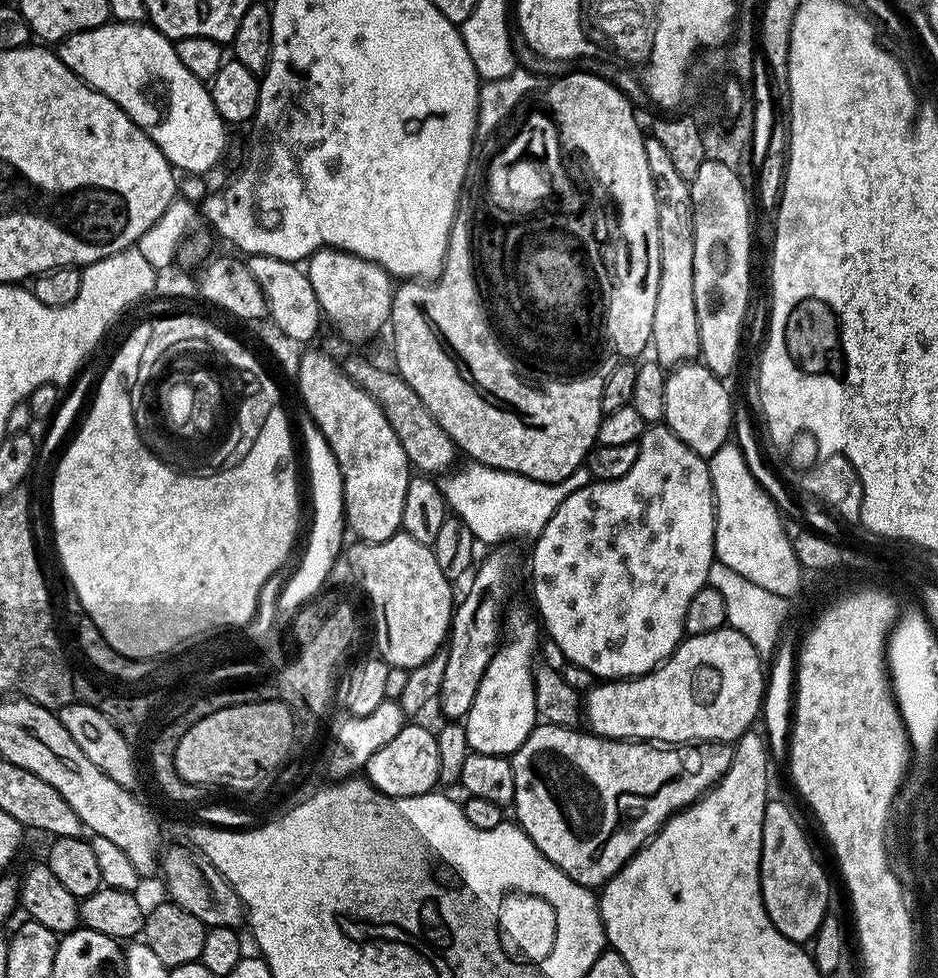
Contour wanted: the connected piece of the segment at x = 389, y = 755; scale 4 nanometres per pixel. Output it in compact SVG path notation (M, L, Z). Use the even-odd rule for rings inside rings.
M420 722L405 723L395 738L390 738L374 758L370 758L366 769L366 779L382 794L410 798L433 791L440 784L438 774L438 742L435 731L423 728Z

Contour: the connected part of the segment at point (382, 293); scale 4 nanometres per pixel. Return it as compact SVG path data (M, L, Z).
M319 248L315 254L308 257L306 271L310 278L310 286L314 286L314 298L318 298L323 319L327 323L329 320L346 339L368 340L383 324L385 327L391 321L394 280L380 264L344 252L341 248Z

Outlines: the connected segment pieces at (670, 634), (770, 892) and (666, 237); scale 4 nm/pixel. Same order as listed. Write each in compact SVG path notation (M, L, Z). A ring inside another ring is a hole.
M667 426L649 427L638 443L638 462L630 466L630 474L622 474L622 478L617 480L593 482L582 490L574 490L568 495L566 502L562 502L562 506L554 510L554 518L546 522L542 534L535 537L533 544L536 545L532 548L532 596L536 599L535 611L542 621L543 631L552 635L553 642L560 647L560 652L568 664L582 666L582 670L590 670L594 678L604 682L644 676L647 672L659 668L672 655L686 635L686 606L690 606L690 598L694 598L694 594L698 594L698 590L708 584L710 566L716 560L716 499L710 482L707 459L690 450L690 446L686 446L686 442L678 439Z
M776 798L769 799L762 822L760 889L770 922L794 943L801 946L815 940L822 918L830 910L828 876L812 853L812 844L796 816Z
M648 134L644 137L646 162L650 162L650 178L654 182L654 198L658 202L658 255L662 274L658 278L658 299L654 306L654 330L651 351L657 364L679 366L695 361L700 355L698 310L694 310L694 222L692 221L692 185L678 174L662 142Z

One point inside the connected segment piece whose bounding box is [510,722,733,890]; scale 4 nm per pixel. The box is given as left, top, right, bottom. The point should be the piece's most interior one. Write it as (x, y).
(589, 804)

